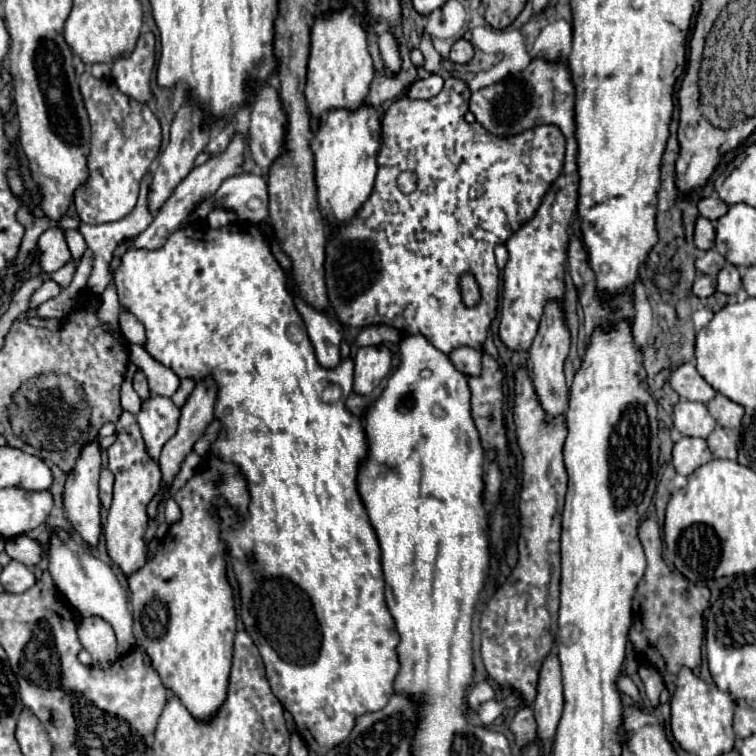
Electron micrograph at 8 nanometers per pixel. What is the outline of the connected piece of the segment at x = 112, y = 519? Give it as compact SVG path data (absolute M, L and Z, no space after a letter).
M123 412L119 416L119 420L115 424L115 436L117 436L117 440L107 448L109 470L115 476L115 488L113 488L113 504L109 508L103 536L105 536L105 546L109 552L109 558L125 574L133 574L145 564L145 558L147 558L147 548L143 542L143 534L145 534L147 522L149 522L147 504L161 488L161 472L159 472L157 462L147 454L137 420L131 412Z

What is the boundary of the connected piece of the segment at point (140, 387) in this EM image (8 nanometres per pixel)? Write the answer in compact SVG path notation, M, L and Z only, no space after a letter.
M139 370L137 372L137 376L135 376L135 380L133 380L133 388L135 388L135 392L145 400L145 398L149 398L149 390L147 390L147 380L145 380L145 374Z

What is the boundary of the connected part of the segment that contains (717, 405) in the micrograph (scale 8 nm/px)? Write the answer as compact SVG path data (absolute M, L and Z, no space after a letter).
M717 394L707 404L707 410L717 420L717 424L723 428L737 428L741 424L741 418L743 418L743 406L731 402L723 394Z

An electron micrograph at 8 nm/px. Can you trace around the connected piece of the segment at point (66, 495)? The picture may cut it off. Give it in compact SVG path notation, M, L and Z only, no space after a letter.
M91 442L83 448L75 468L67 474L67 482L63 488L63 508L65 508L65 518L69 520L71 528L77 532L77 536L83 540L87 548L93 548L99 544L101 536L101 504L99 504L99 472L101 472L101 454L97 442Z

